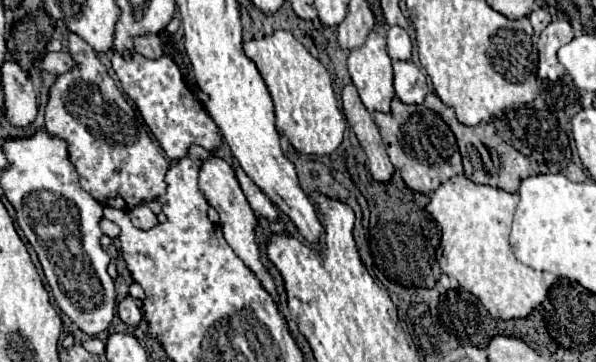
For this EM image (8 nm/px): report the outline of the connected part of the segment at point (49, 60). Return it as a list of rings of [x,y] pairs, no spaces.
[[[60,50],[60,52],[44,52],[40,66],[42,70],[58,76],[58,74],[68,72],[74,66],[74,62],[66,50]]]

